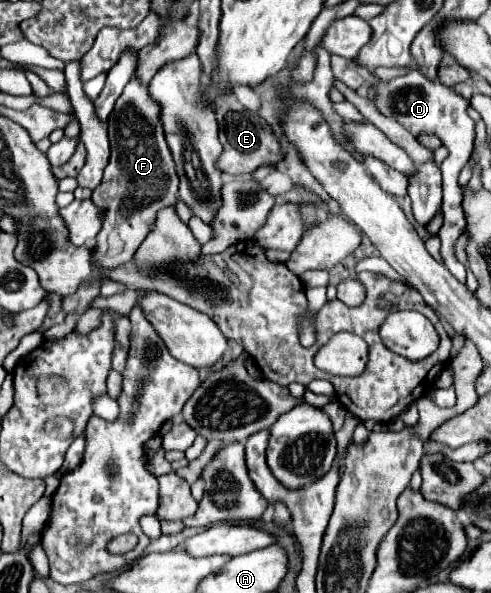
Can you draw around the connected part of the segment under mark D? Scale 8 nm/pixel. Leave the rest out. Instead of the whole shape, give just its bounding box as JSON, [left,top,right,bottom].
[373,70,475,280]

